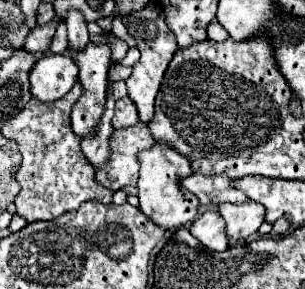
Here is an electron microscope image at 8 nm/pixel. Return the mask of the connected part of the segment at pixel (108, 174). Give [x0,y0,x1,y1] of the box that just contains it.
[97,122,155,190]

